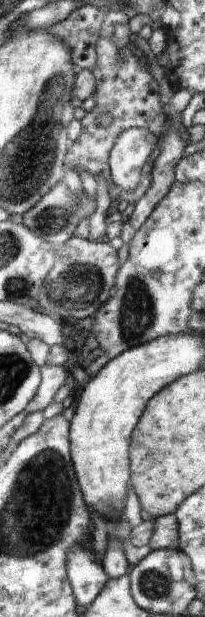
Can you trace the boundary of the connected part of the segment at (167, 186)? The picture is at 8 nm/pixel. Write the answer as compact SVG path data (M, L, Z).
M171 117L166 127L166 134L162 137L162 150L158 156L155 156L151 185L146 194L135 203L135 210L128 220L135 230L144 225L147 217L174 185L174 170L185 145L185 141L177 134Z

